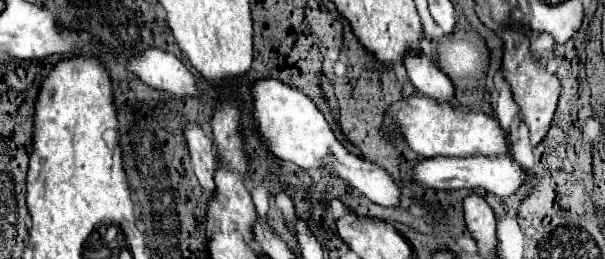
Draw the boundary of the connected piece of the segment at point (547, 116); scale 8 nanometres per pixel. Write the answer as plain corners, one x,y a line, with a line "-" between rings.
503,29
501,33
503,41
505,41
505,51
503,51
503,61
501,61
501,71
503,71
503,79
509,83
511,93
513,93
513,101
517,103
519,111
521,111
521,119
523,123
529,127
529,141
531,145
537,145
553,119
555,113
555,105
561,93
561,83
555,75
549,75
543,67
539,67
529,53
529,39
523,31
515,31
509,33
507,29

